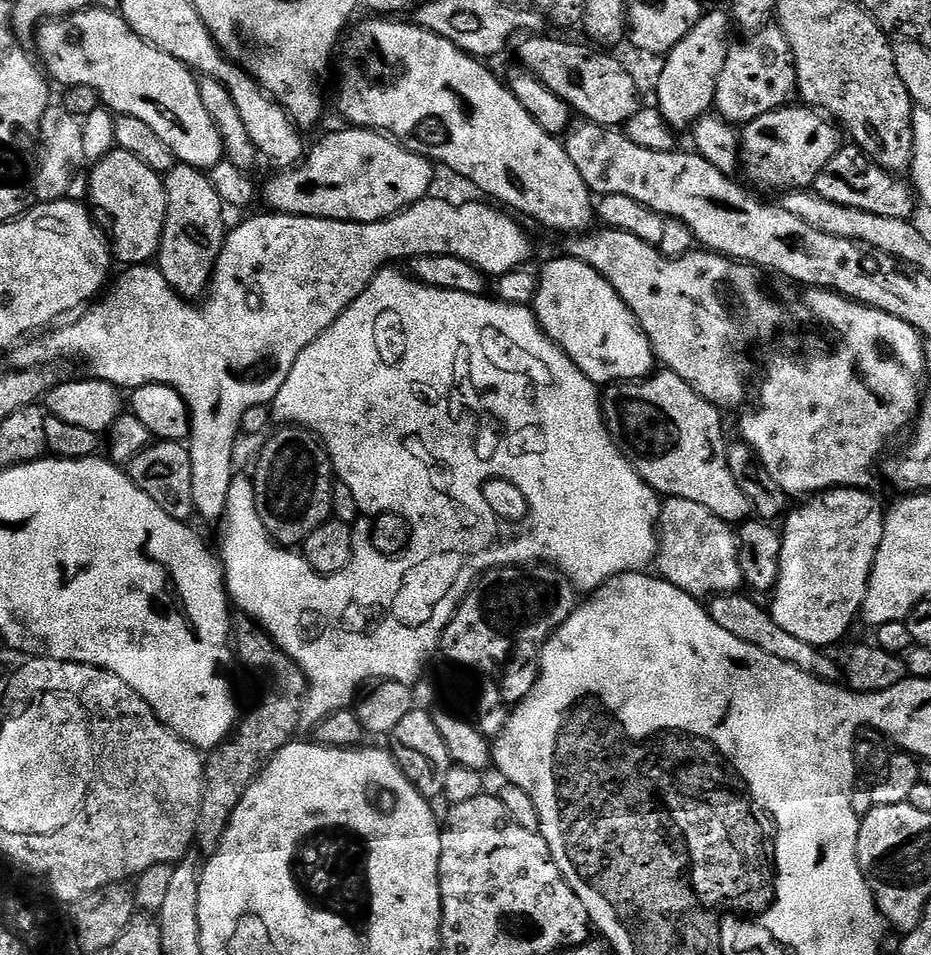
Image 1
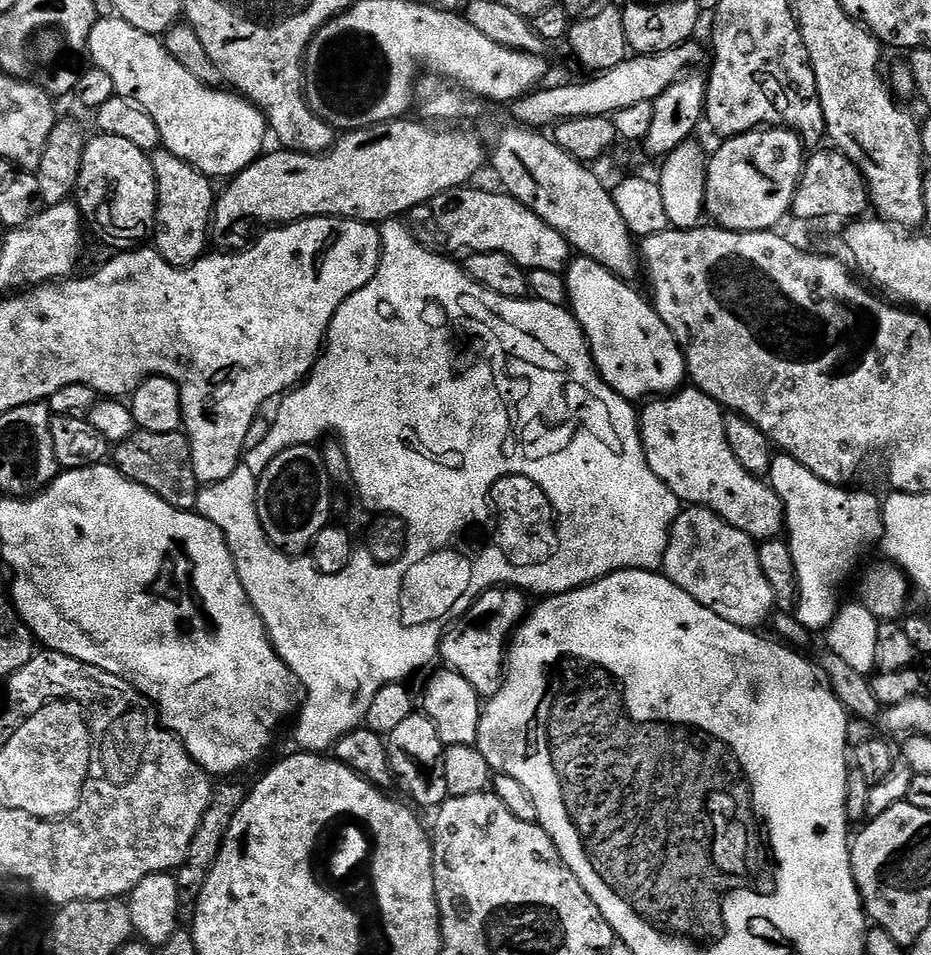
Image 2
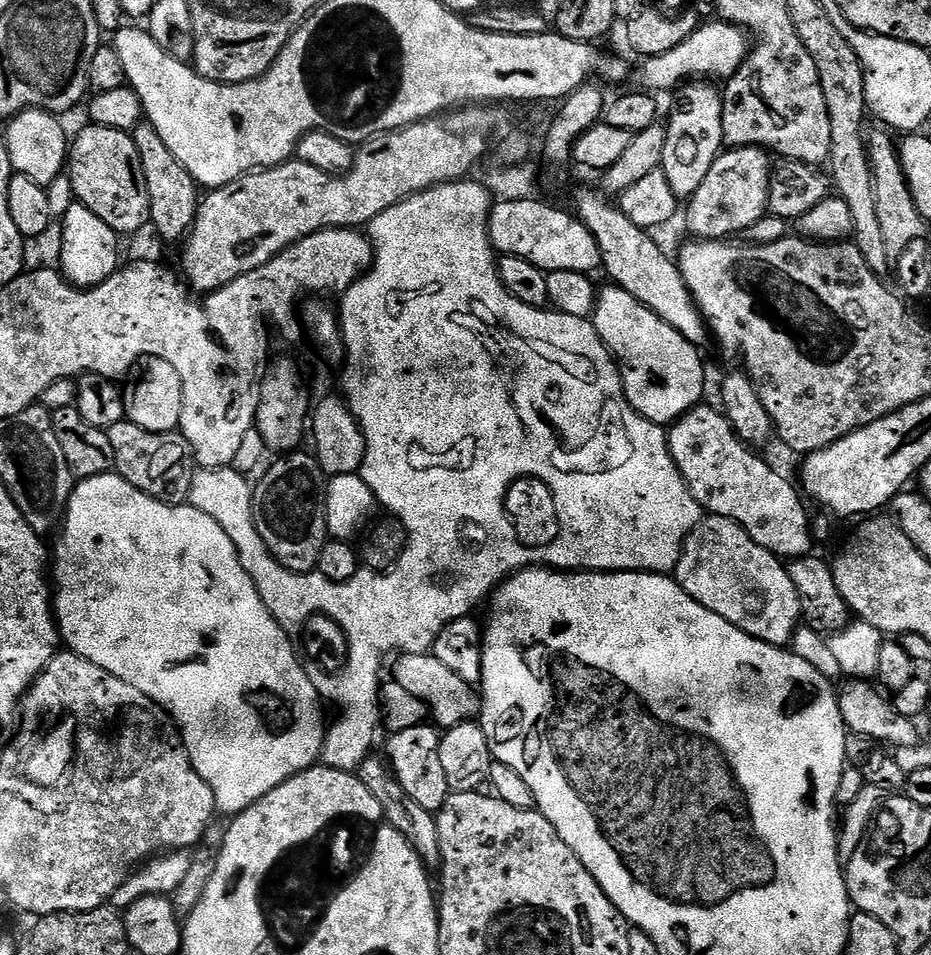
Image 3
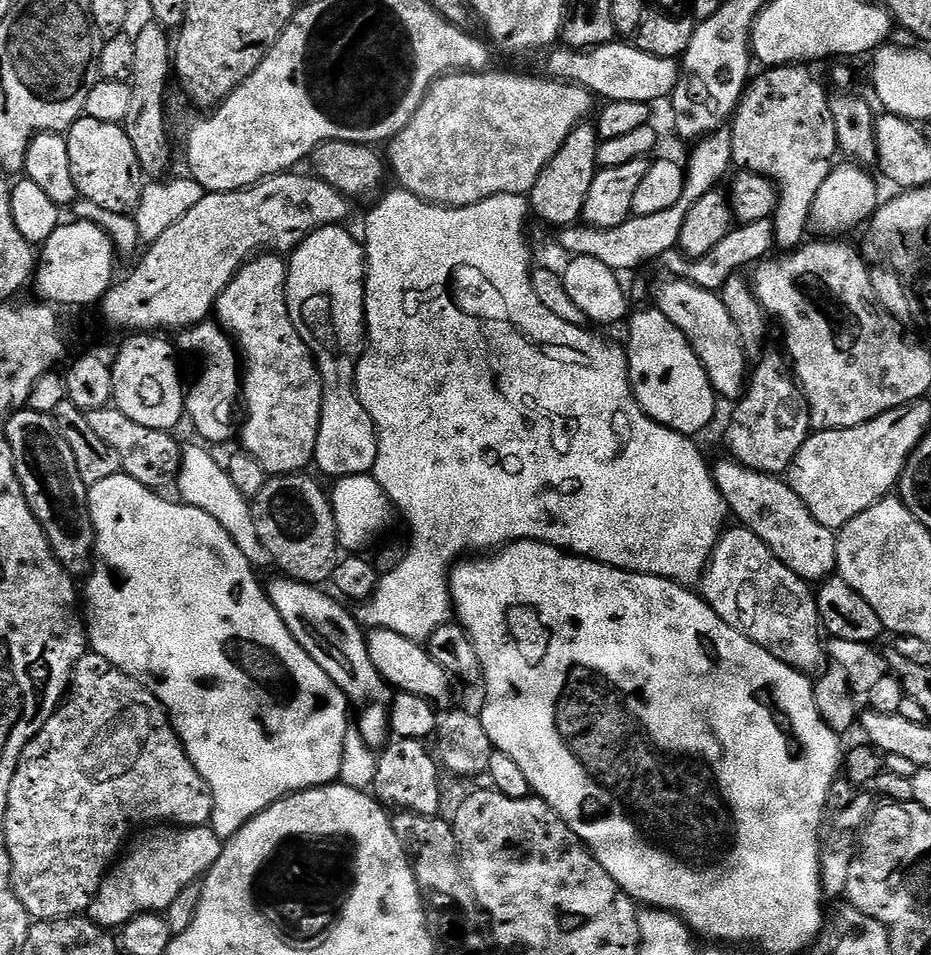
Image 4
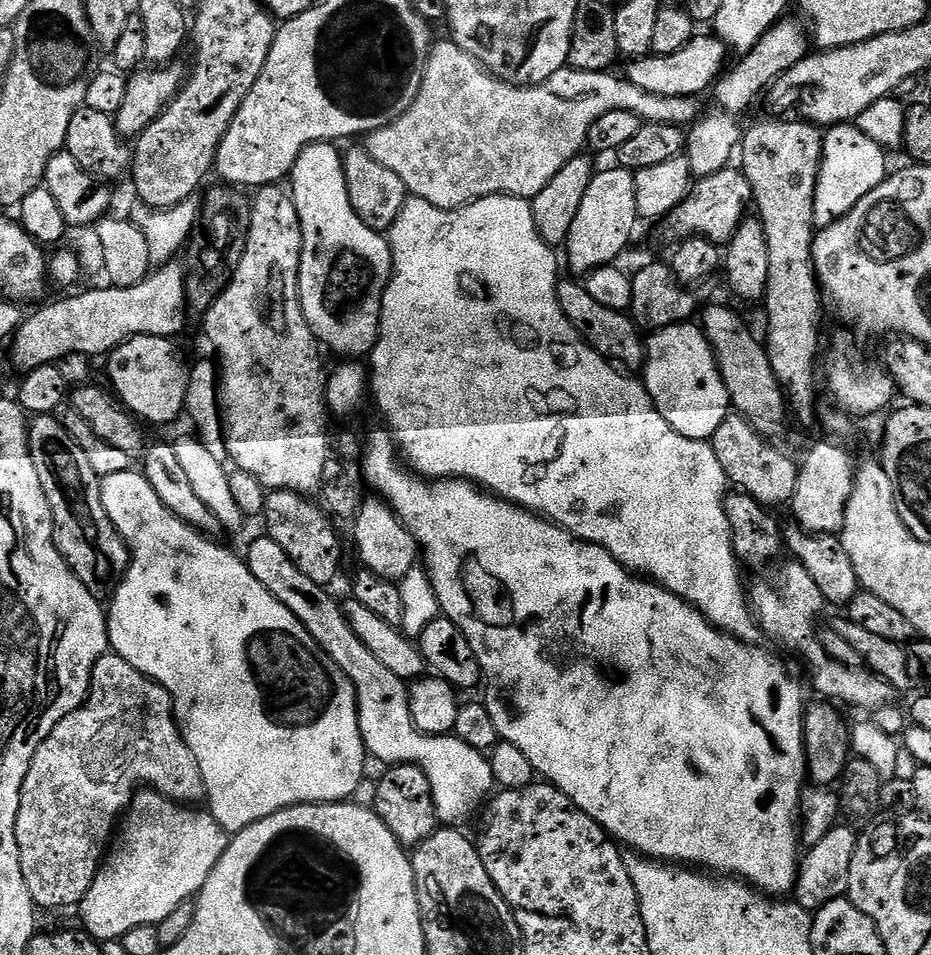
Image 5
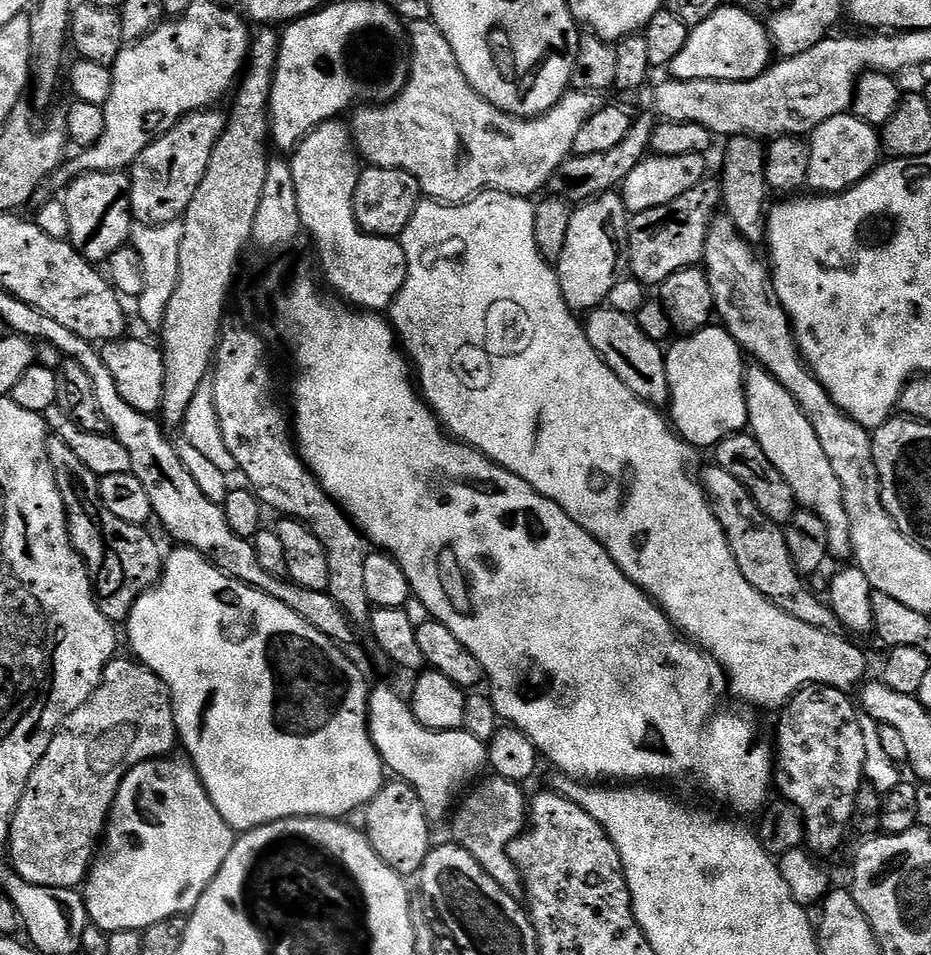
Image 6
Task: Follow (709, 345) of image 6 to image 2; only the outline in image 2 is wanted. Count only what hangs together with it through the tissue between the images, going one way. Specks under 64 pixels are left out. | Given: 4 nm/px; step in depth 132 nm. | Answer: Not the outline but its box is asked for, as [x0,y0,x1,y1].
[563,258,688,402]

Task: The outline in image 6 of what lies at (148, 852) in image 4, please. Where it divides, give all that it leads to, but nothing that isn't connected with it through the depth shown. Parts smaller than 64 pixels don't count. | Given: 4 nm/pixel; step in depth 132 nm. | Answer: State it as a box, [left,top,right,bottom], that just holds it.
[82,754,237,933]

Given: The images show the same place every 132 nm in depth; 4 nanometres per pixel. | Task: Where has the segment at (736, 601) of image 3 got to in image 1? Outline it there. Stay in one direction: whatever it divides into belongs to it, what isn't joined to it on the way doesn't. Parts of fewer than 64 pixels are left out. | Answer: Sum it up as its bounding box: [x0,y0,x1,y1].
[658,496,745,598]

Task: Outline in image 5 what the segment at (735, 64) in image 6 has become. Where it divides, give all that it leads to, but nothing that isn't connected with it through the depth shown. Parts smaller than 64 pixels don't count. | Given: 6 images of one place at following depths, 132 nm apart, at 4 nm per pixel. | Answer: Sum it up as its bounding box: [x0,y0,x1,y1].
[626,34,730,97]

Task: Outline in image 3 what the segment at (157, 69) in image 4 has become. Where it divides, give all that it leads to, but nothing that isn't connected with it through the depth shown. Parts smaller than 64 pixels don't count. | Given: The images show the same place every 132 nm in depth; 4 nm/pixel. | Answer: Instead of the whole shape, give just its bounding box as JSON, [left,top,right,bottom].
[131,122,202,242]

